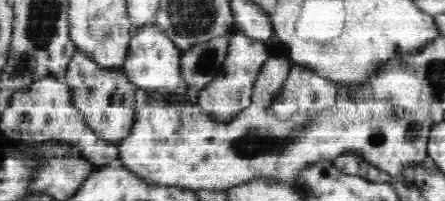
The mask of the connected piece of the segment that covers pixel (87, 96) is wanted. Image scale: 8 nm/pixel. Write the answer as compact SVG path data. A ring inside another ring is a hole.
M77 49L68 64L64 82L72 93L74 107L84 116L85 123L98 137L116 144L130 134L136 117L135 101L138 87L130 82L123 71L99 66Z

